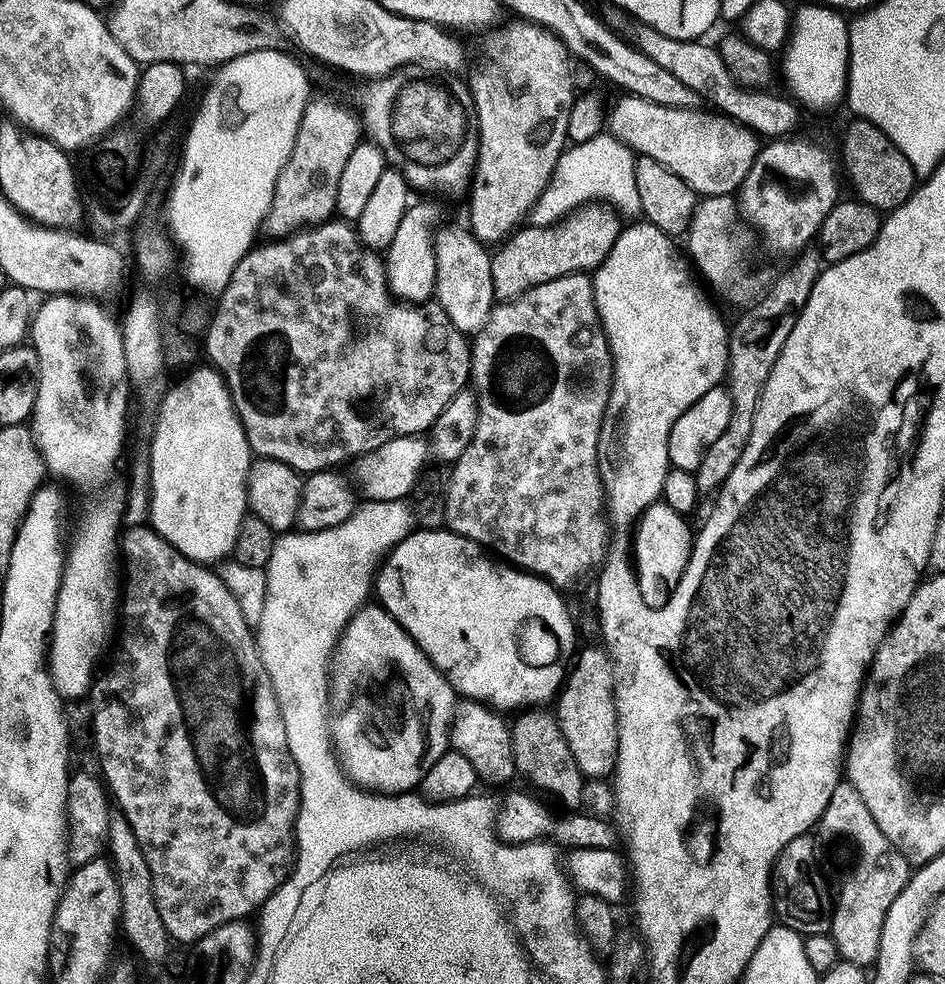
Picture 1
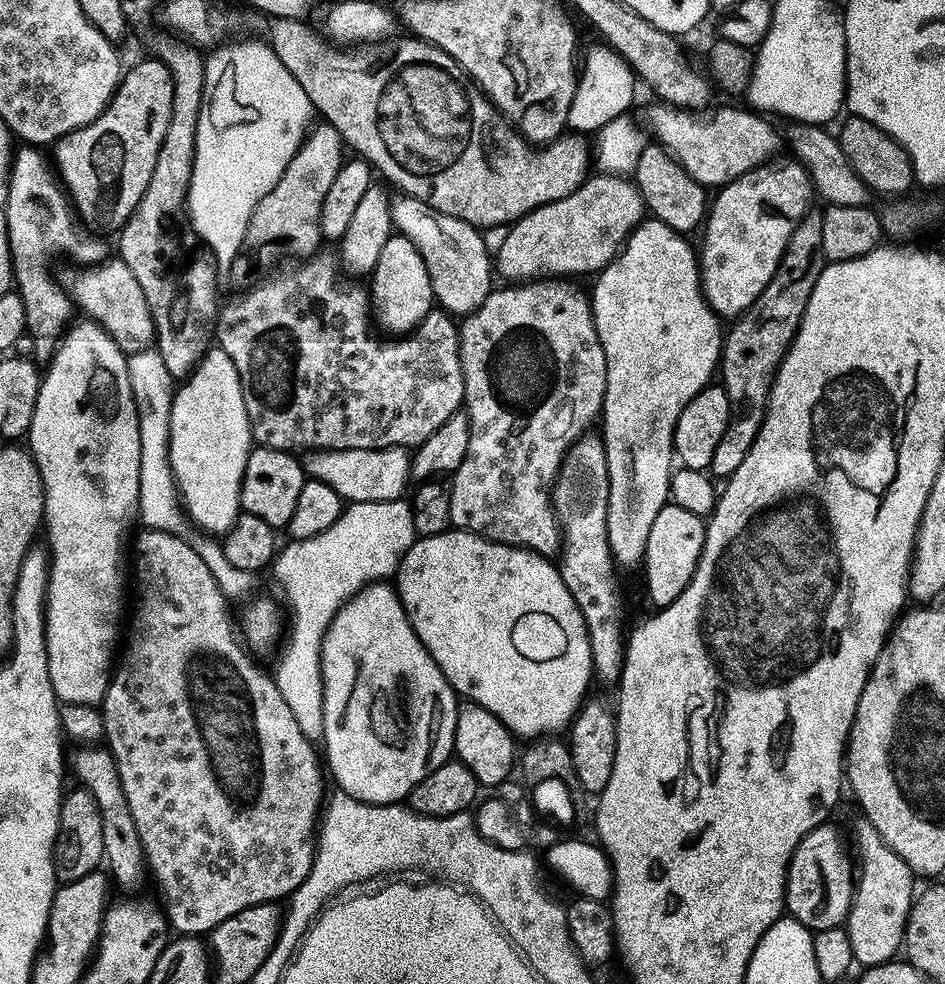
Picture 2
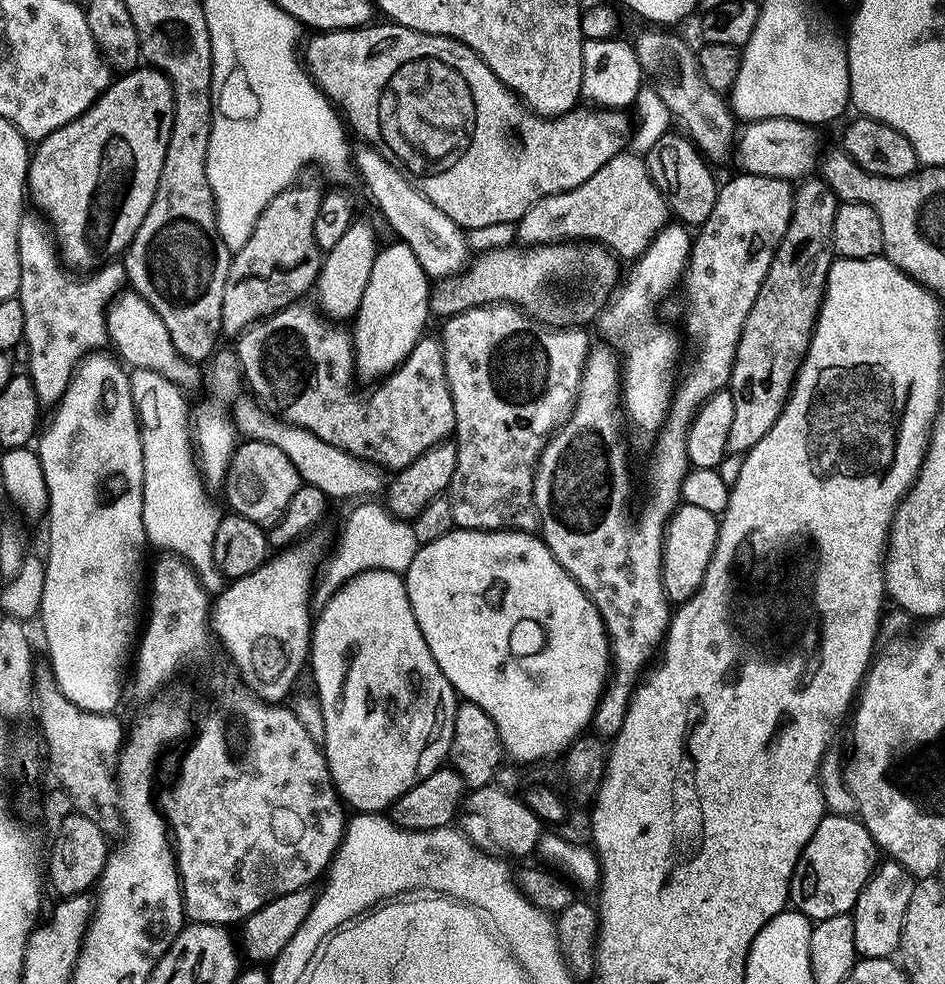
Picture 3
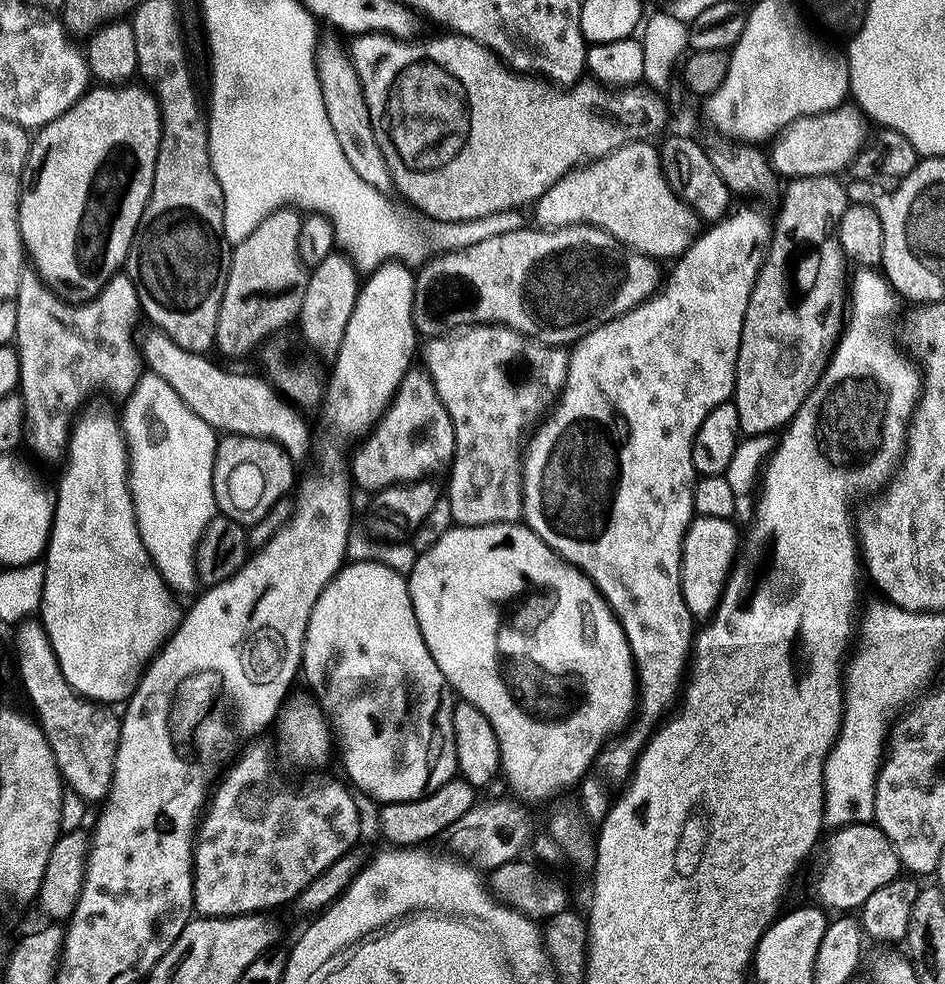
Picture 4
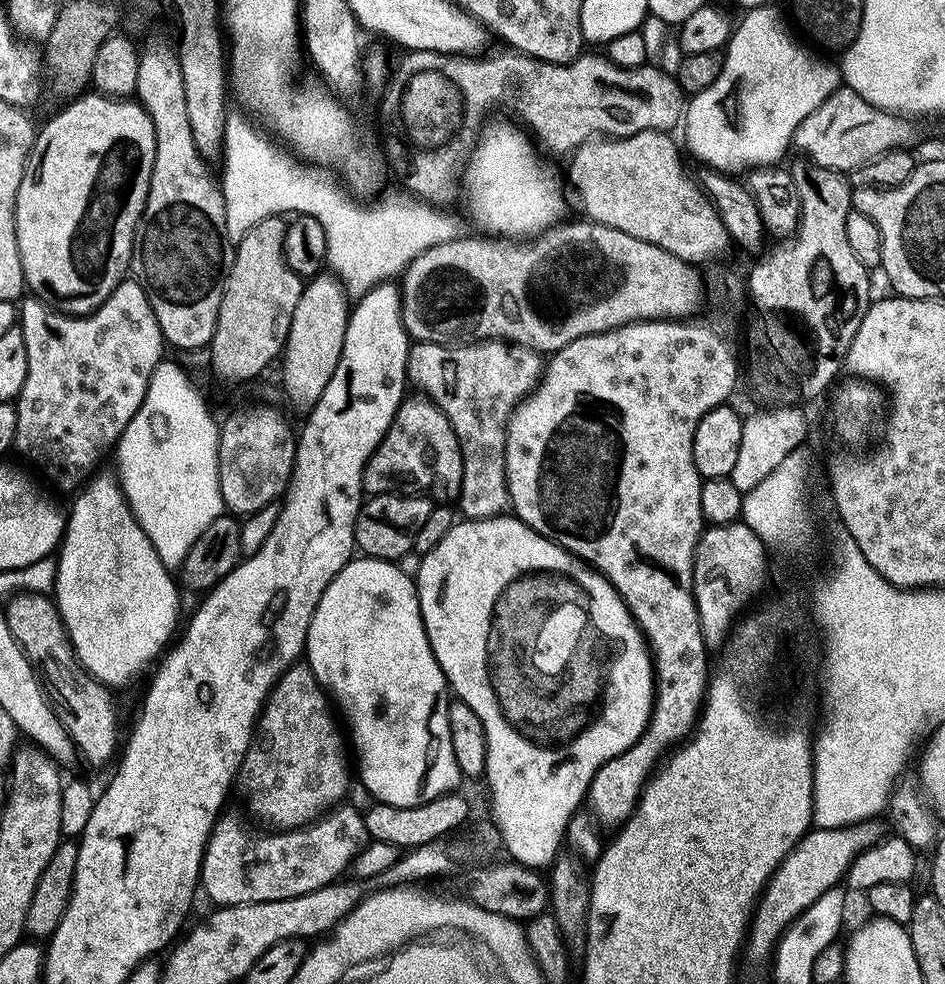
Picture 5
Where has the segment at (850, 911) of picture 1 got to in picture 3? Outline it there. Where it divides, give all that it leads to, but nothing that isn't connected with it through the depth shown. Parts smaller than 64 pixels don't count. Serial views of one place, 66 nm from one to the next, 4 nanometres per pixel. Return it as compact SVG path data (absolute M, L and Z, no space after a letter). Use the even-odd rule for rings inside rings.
M886 860L877 867L852 911L855 948L859 957L891 957L899 949L906 908L915 885L916 878L896 861Z

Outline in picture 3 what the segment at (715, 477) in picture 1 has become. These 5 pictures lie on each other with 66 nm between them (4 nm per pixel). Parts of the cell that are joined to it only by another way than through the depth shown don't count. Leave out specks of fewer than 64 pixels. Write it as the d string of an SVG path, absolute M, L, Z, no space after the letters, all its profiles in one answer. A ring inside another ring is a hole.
M805 179L799 187L795 189L792 198L790 226L786 226L786 234L770 262L762 290L758 290L758 298L754 298L754 306L750 306L750 314L746 314L742 334L738 338L738 350L734 354L734 366L728 379L728 388L734 398L734 426L730 426L728 439L728 450L732 454L747 454L754 446L758 446L758 442L762 442L762 438L766 438L766 434L770 434L770 426L778 422L778 416L782 414L784 404L792 394L800 363L808 352L812 332L816 329L816 315L824 301L828 271L834 259L832 231L838 201L834 190L822 179Z

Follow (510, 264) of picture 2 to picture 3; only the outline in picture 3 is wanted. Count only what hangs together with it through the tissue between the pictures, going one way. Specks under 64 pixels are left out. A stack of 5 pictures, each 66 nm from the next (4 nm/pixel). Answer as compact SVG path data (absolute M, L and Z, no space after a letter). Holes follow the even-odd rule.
M621 154L610 158L582 186L534 202L517 223L516 235L524 246L595 242L615 252L621 261L632 262L663 232L669 220L668 203L654 186L647 163L639 155Z

